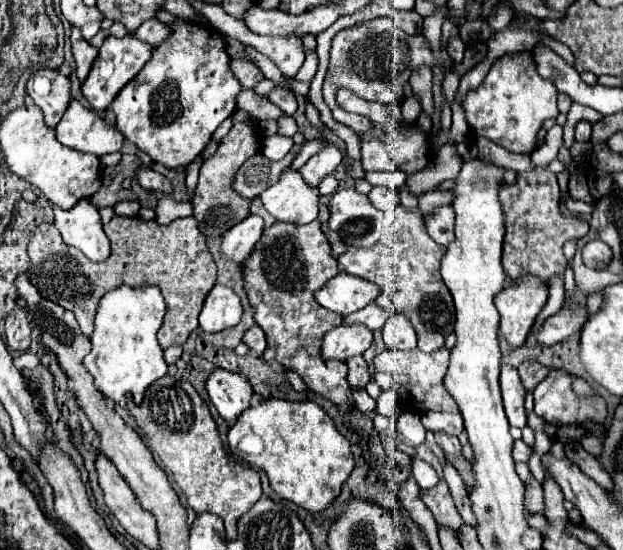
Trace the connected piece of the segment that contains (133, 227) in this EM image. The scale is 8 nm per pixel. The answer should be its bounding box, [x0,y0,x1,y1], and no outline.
[28,216,216,348]

